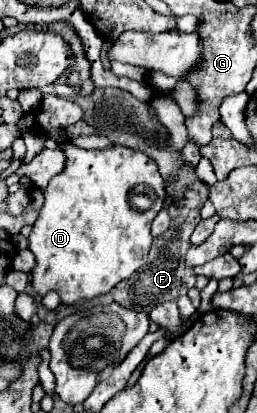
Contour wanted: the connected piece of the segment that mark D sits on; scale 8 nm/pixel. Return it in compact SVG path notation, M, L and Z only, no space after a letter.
M62 140L60 150L66 156L66 168L62 174L54 176L44 190L42 210L28 236L30 250L36 258L32 268L32 288L38 296L54 290L60 302L74 306L94 296L108 294L118 282L132 276L148 260L148 250L152 246L150 224L154 216L164 208L164 178L158 166L140 150L126 146L110 146L106 150L84 150L72 142Z

